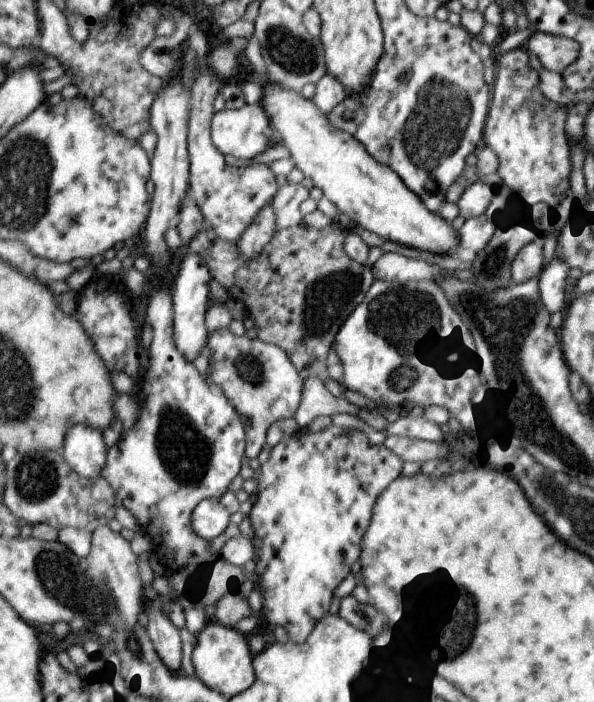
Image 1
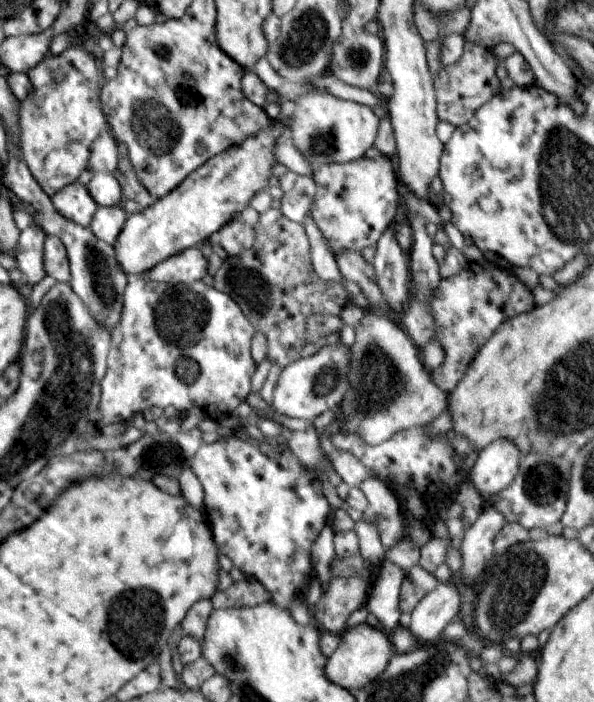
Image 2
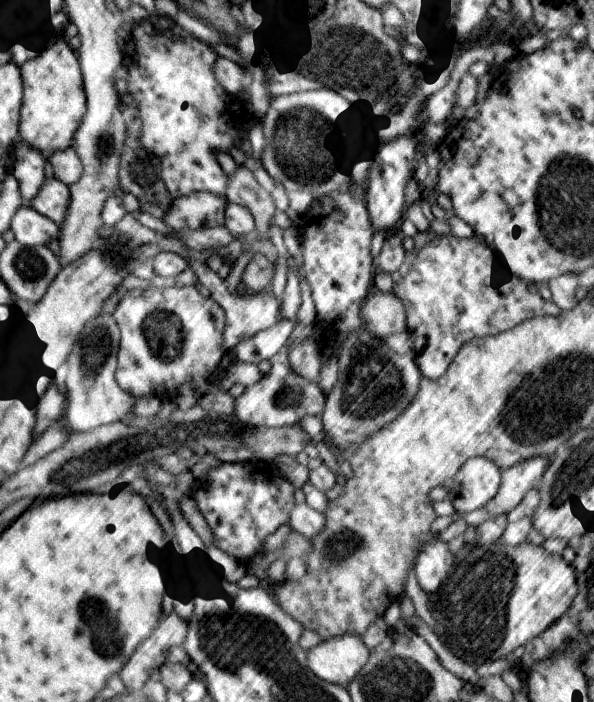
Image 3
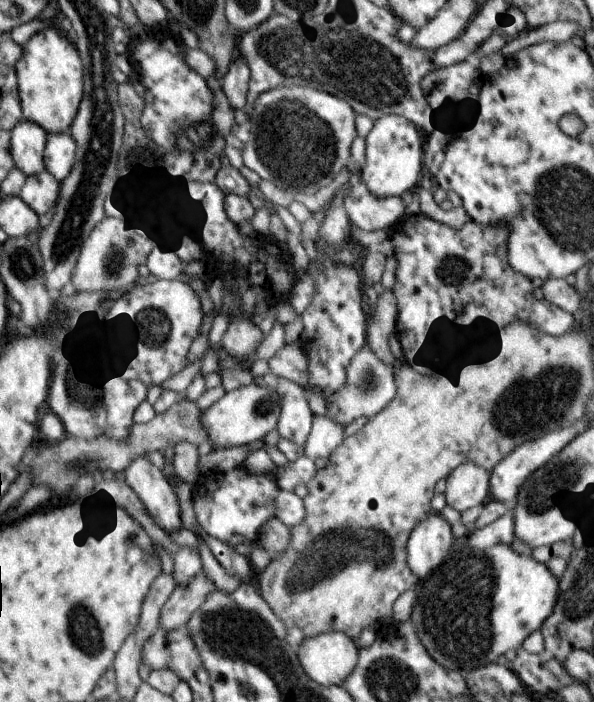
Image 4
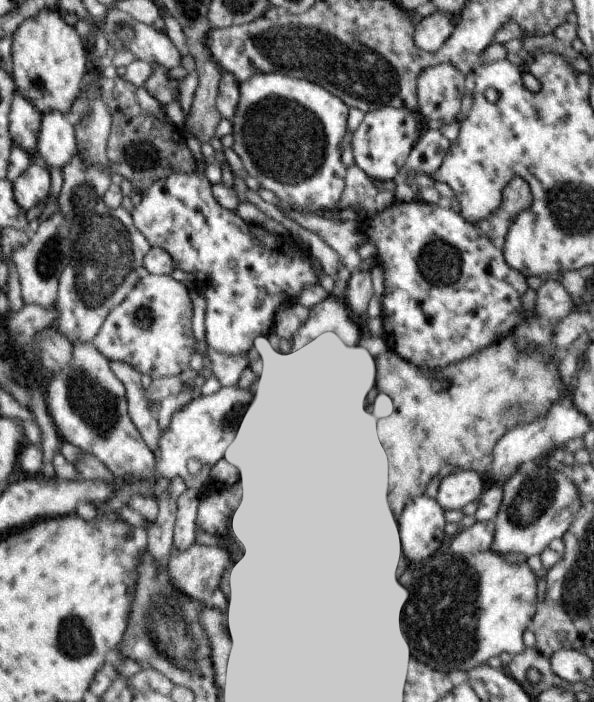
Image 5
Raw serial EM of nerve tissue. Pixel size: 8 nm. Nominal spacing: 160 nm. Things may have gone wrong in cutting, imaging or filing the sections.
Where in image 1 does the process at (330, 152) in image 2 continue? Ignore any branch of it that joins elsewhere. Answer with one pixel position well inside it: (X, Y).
(245, 133)

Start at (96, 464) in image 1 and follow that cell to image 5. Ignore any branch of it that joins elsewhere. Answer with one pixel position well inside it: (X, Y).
(462, 488)

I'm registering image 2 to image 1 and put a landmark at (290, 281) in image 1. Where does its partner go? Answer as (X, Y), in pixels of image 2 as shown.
(303, 281)

